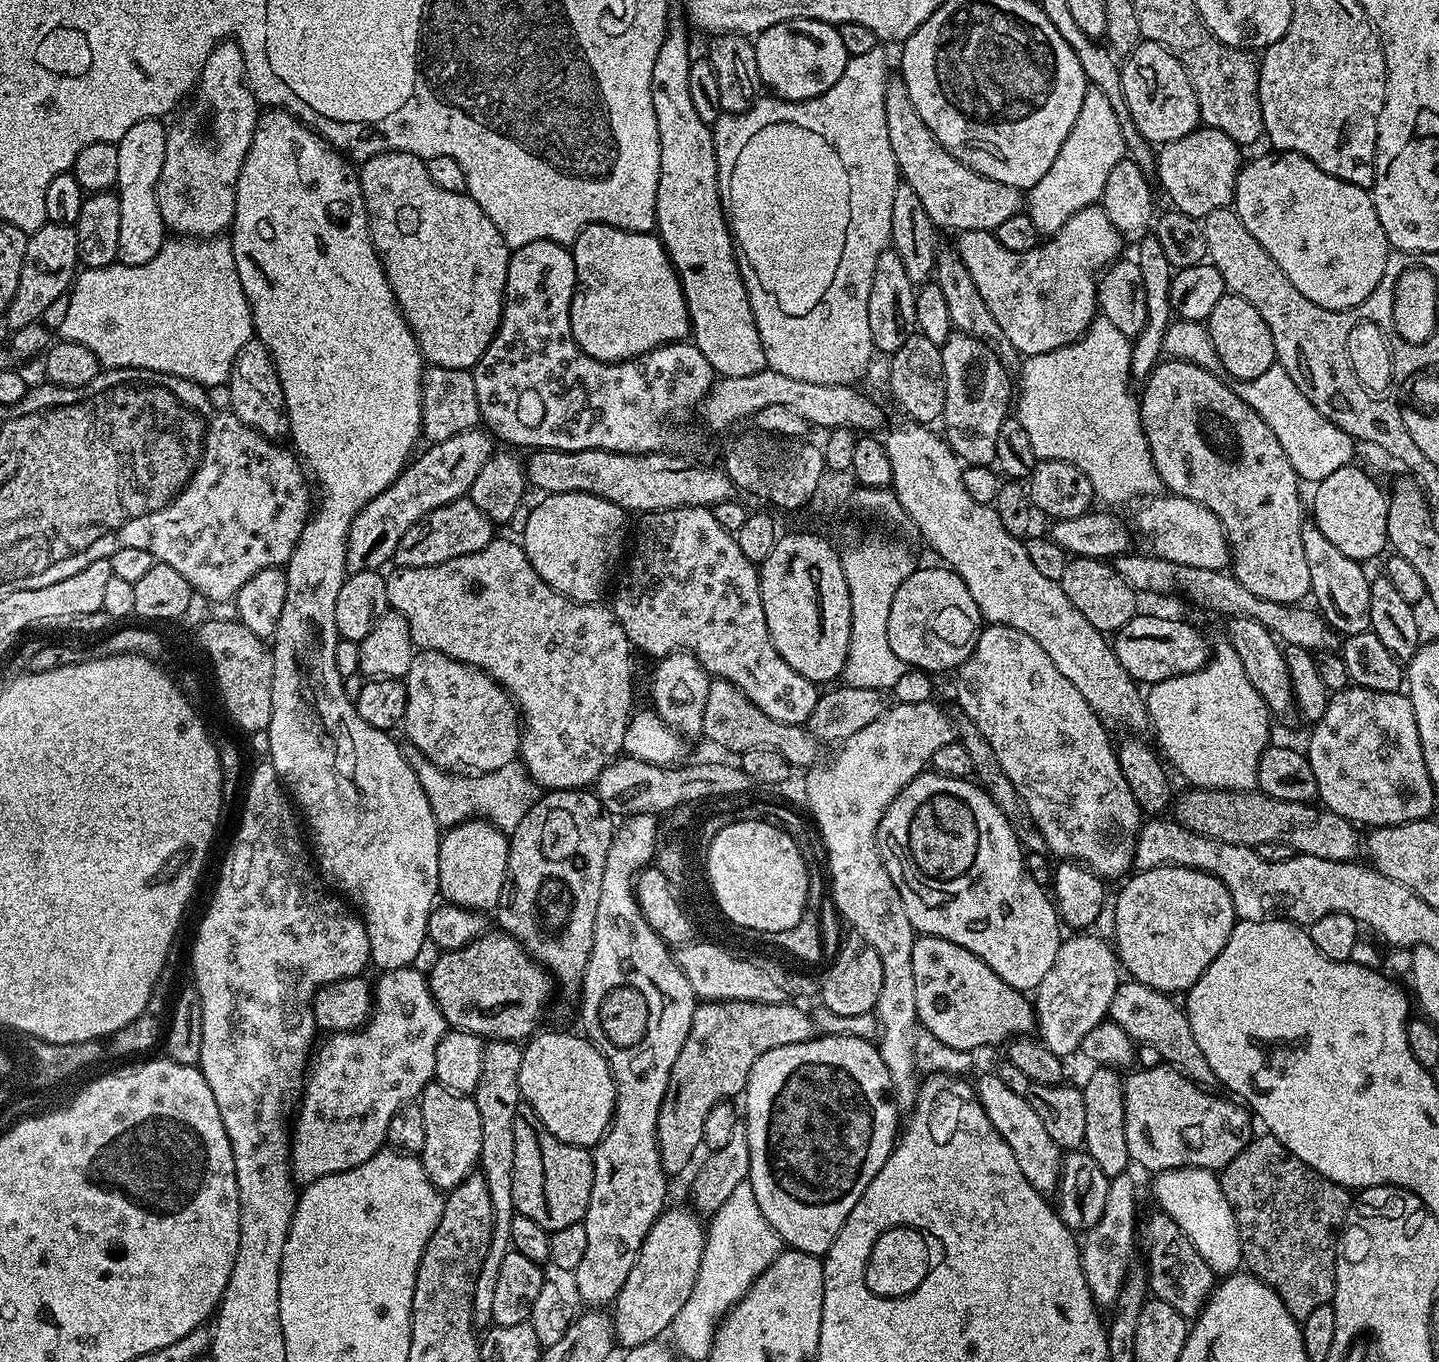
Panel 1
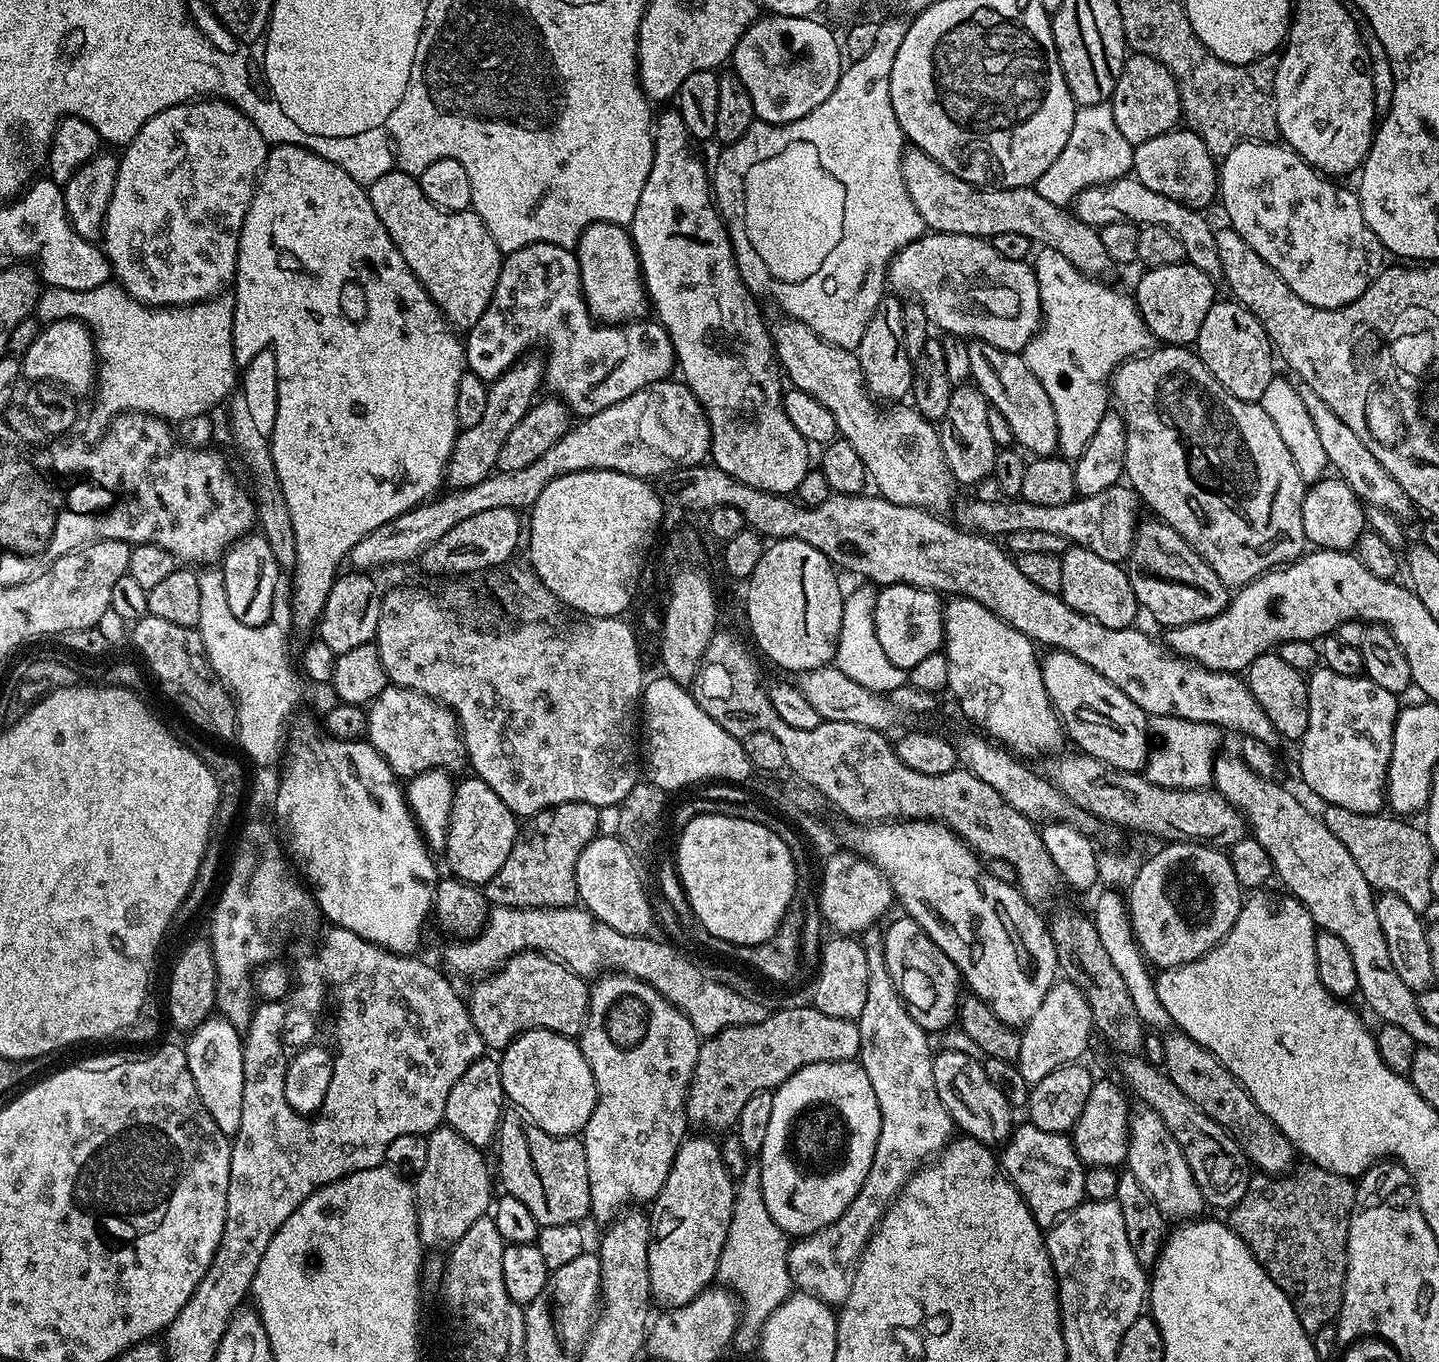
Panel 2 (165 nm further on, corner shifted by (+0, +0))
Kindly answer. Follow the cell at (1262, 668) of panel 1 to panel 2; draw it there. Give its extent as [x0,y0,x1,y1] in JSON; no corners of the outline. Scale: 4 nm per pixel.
[1126,518,1230,629]

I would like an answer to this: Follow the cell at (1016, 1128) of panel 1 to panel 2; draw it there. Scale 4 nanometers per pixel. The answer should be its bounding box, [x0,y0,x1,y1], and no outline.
[932,1050,1014,1146]

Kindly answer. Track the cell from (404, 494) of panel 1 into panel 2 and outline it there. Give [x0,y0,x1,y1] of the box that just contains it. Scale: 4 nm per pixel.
[446,354,546,489]

